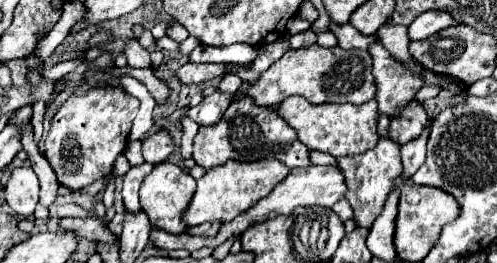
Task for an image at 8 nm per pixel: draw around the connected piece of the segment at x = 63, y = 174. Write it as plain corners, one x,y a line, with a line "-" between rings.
94,88
84,96
72,96
52,118
44,158
52,164
58,184
76,192
110,174
114,160
124,152
138,100
118,88

